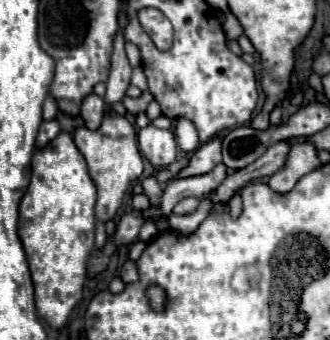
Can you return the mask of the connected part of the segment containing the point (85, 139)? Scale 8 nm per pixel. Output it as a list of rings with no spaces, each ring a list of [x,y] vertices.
[[[105,113],[105,119],[97,131],[89,131],[87,127],[79,127],[73,135],[73,141],[81,155],[87,161],[89,175],[97,187],[97,207],[95,215],[101,223],[107,223],[117,215],[117,209],[123,203],[125,191],[141,177],[143,173],[143,157],[137,147],[137,135],[133,125],[117,115],[117,113]]]

